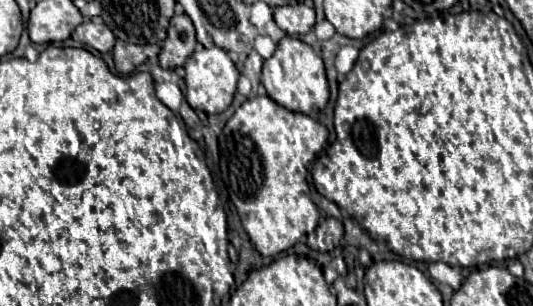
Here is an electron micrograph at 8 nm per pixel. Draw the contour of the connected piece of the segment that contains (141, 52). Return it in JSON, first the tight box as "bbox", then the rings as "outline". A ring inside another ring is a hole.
{"bbox":[113,39,160,74],"outline":[[[117,39],[113,48],[113,60],[117,74],[131,74],[139,64],[148,58],[158,56],[160,47],[157,45],[139,45]]]}

